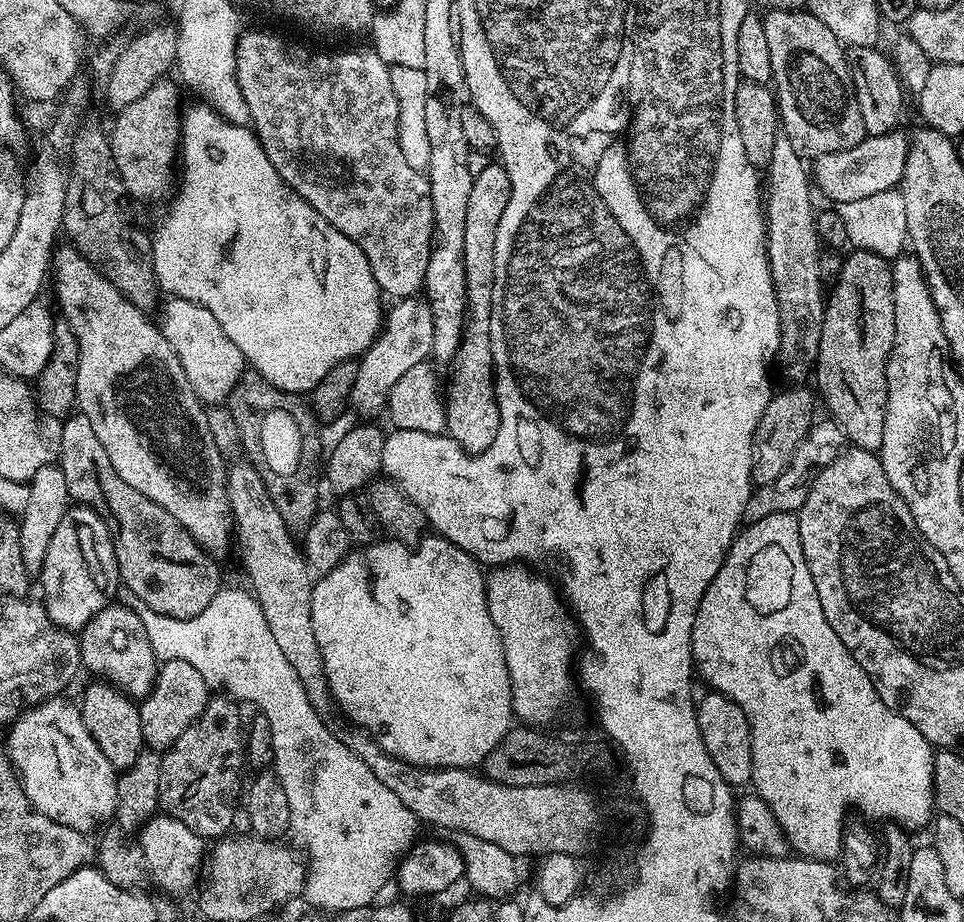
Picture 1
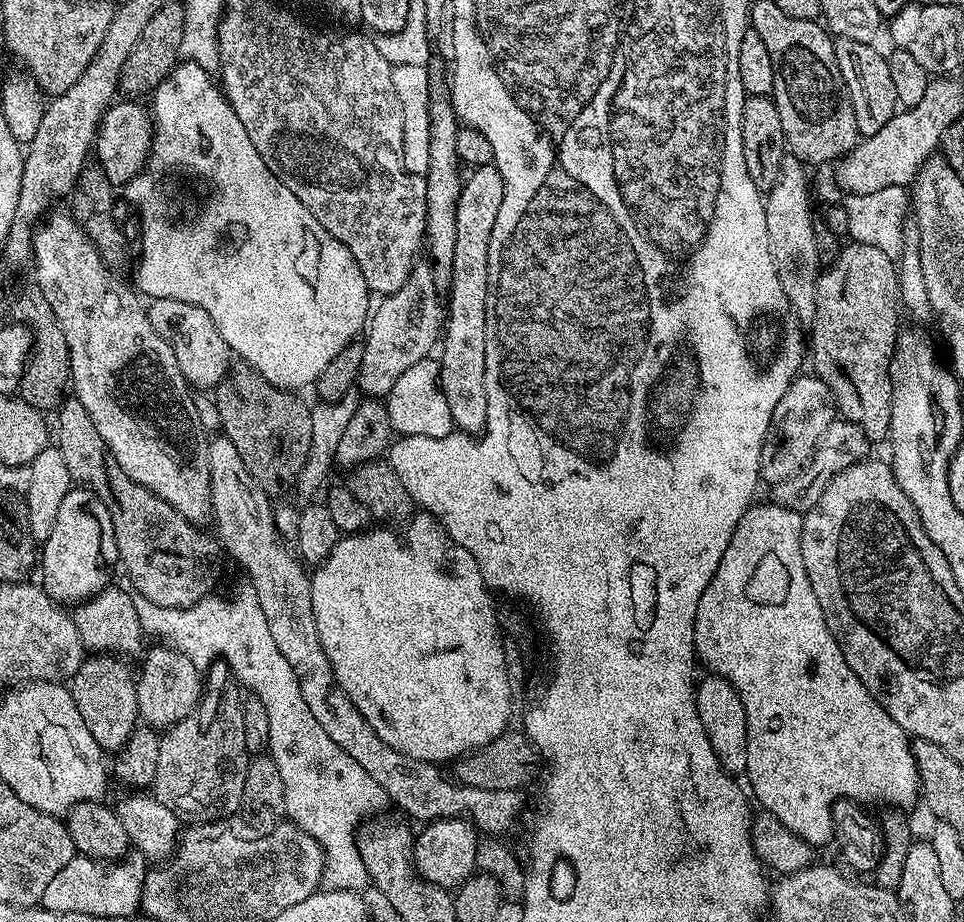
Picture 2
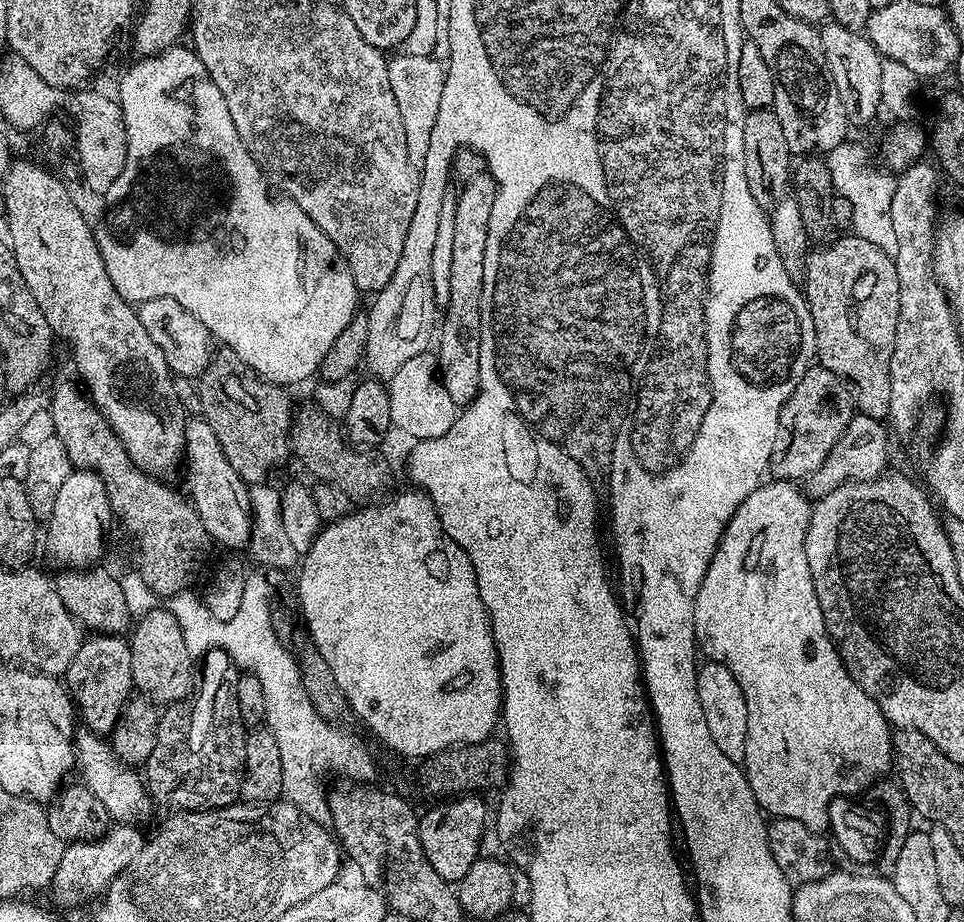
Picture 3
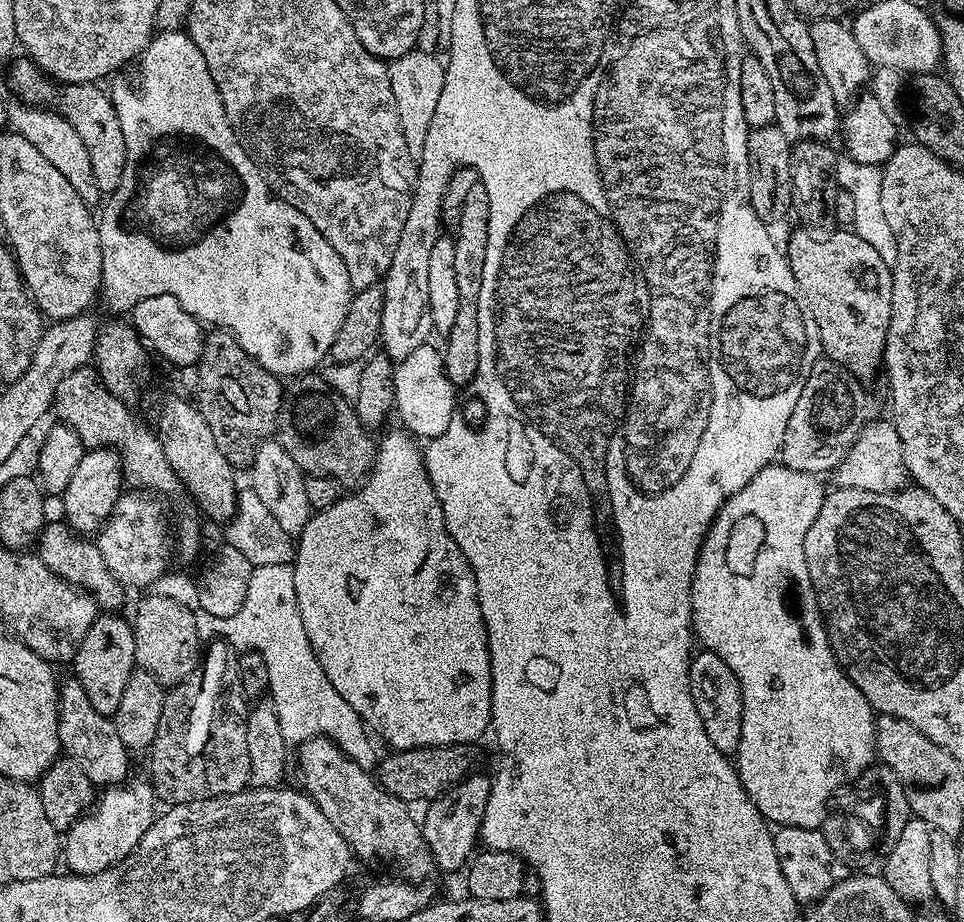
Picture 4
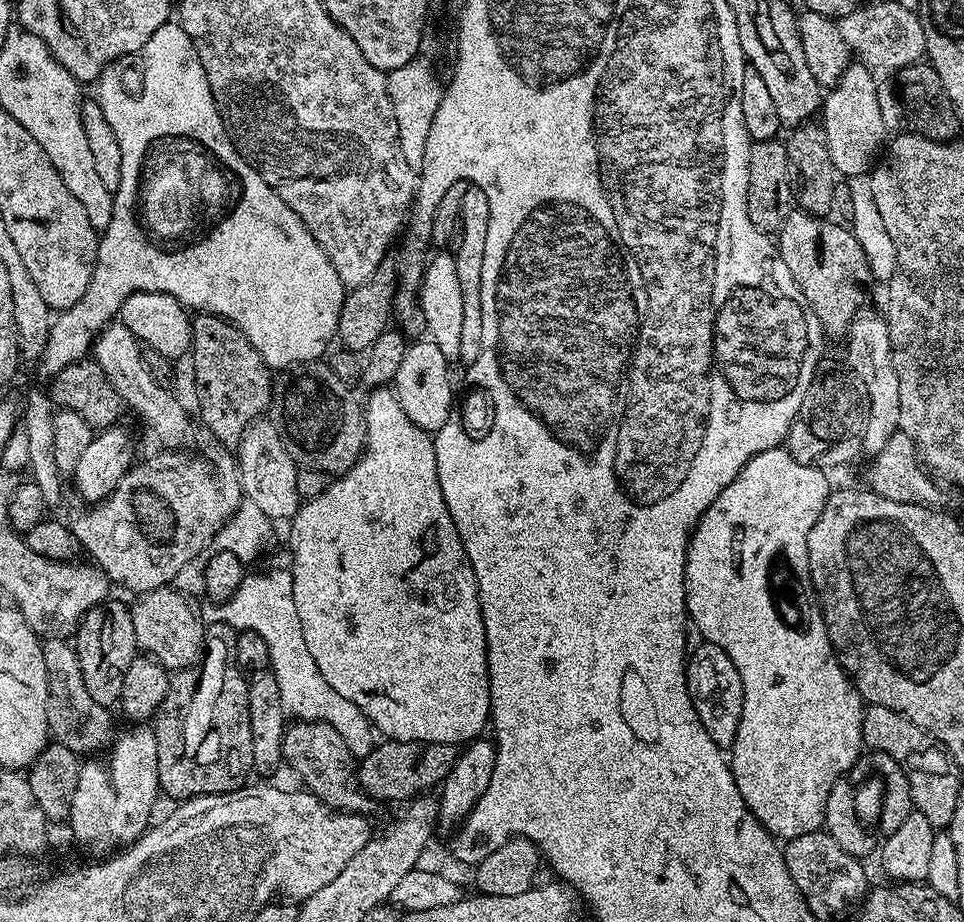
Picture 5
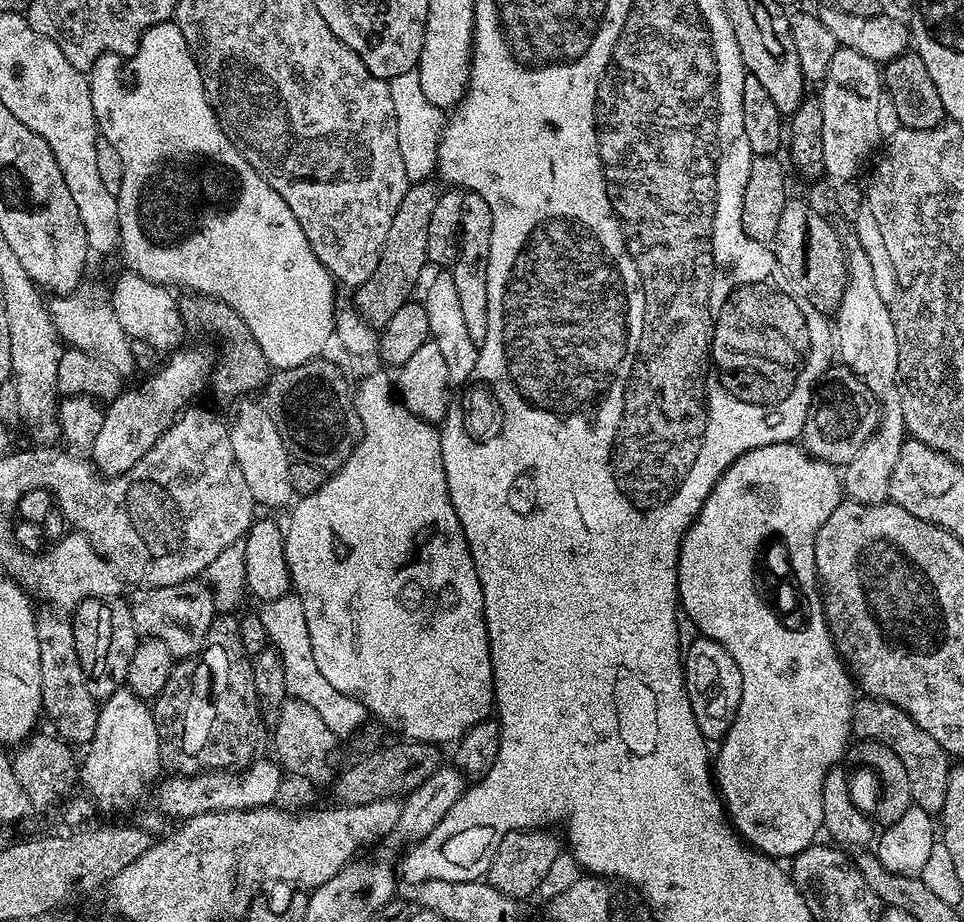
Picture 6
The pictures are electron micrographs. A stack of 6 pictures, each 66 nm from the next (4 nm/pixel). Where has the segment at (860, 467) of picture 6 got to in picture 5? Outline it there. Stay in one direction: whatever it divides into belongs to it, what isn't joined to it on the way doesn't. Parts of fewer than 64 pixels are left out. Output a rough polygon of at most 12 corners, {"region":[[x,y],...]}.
{"region":[[883,315],[846,333],[847,367],[870,398],[863,451],[877,456],[900,427],[898,374]]}

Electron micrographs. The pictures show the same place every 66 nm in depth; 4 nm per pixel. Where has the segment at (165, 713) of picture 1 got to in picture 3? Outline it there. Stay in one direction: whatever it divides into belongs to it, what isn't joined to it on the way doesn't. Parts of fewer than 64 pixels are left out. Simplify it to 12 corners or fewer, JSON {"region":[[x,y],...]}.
{"region":[[156,606],[130,632],[133,685],[157,706],[189,699],[194,657]]}

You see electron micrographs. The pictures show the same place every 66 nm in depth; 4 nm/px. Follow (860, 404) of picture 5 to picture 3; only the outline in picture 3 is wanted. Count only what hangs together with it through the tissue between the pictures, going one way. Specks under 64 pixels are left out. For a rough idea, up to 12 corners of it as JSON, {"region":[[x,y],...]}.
{"region":[[813,366],[782,405],[768,463],[802,482],[854,415],[848,385]]}

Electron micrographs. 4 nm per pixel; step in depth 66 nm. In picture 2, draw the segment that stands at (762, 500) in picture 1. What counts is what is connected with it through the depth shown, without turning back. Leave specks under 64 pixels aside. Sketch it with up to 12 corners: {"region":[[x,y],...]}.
{"region":[[838,418],[771,503],[801,514],[846,466],[869,455],[868,435]]}

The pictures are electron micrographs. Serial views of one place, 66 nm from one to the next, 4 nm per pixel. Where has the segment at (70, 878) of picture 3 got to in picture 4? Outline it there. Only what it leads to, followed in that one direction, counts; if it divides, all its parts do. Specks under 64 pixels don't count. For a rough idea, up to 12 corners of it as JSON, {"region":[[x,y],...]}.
{"region":[[151,779],[103,791],[66,829],[67,871],[124,861],[158,815]]}

